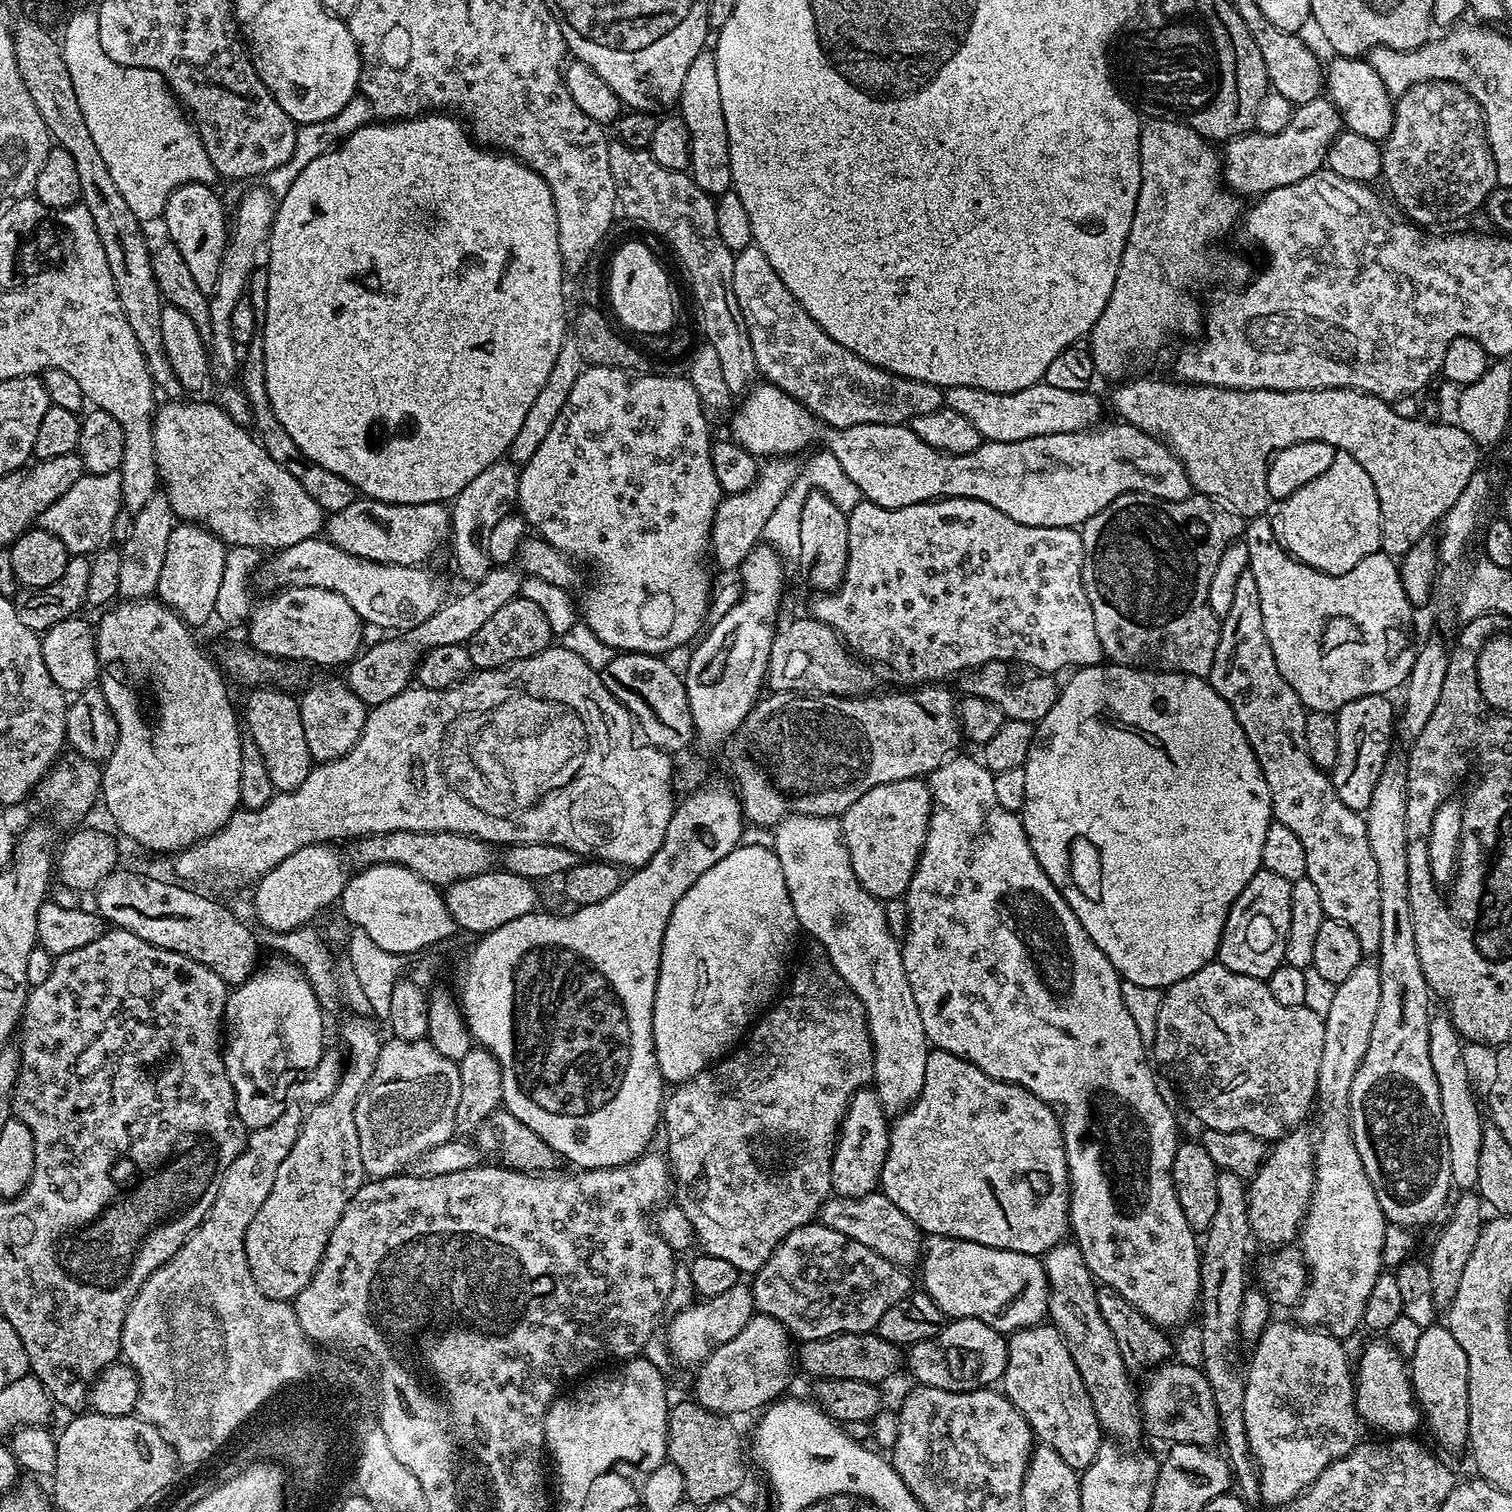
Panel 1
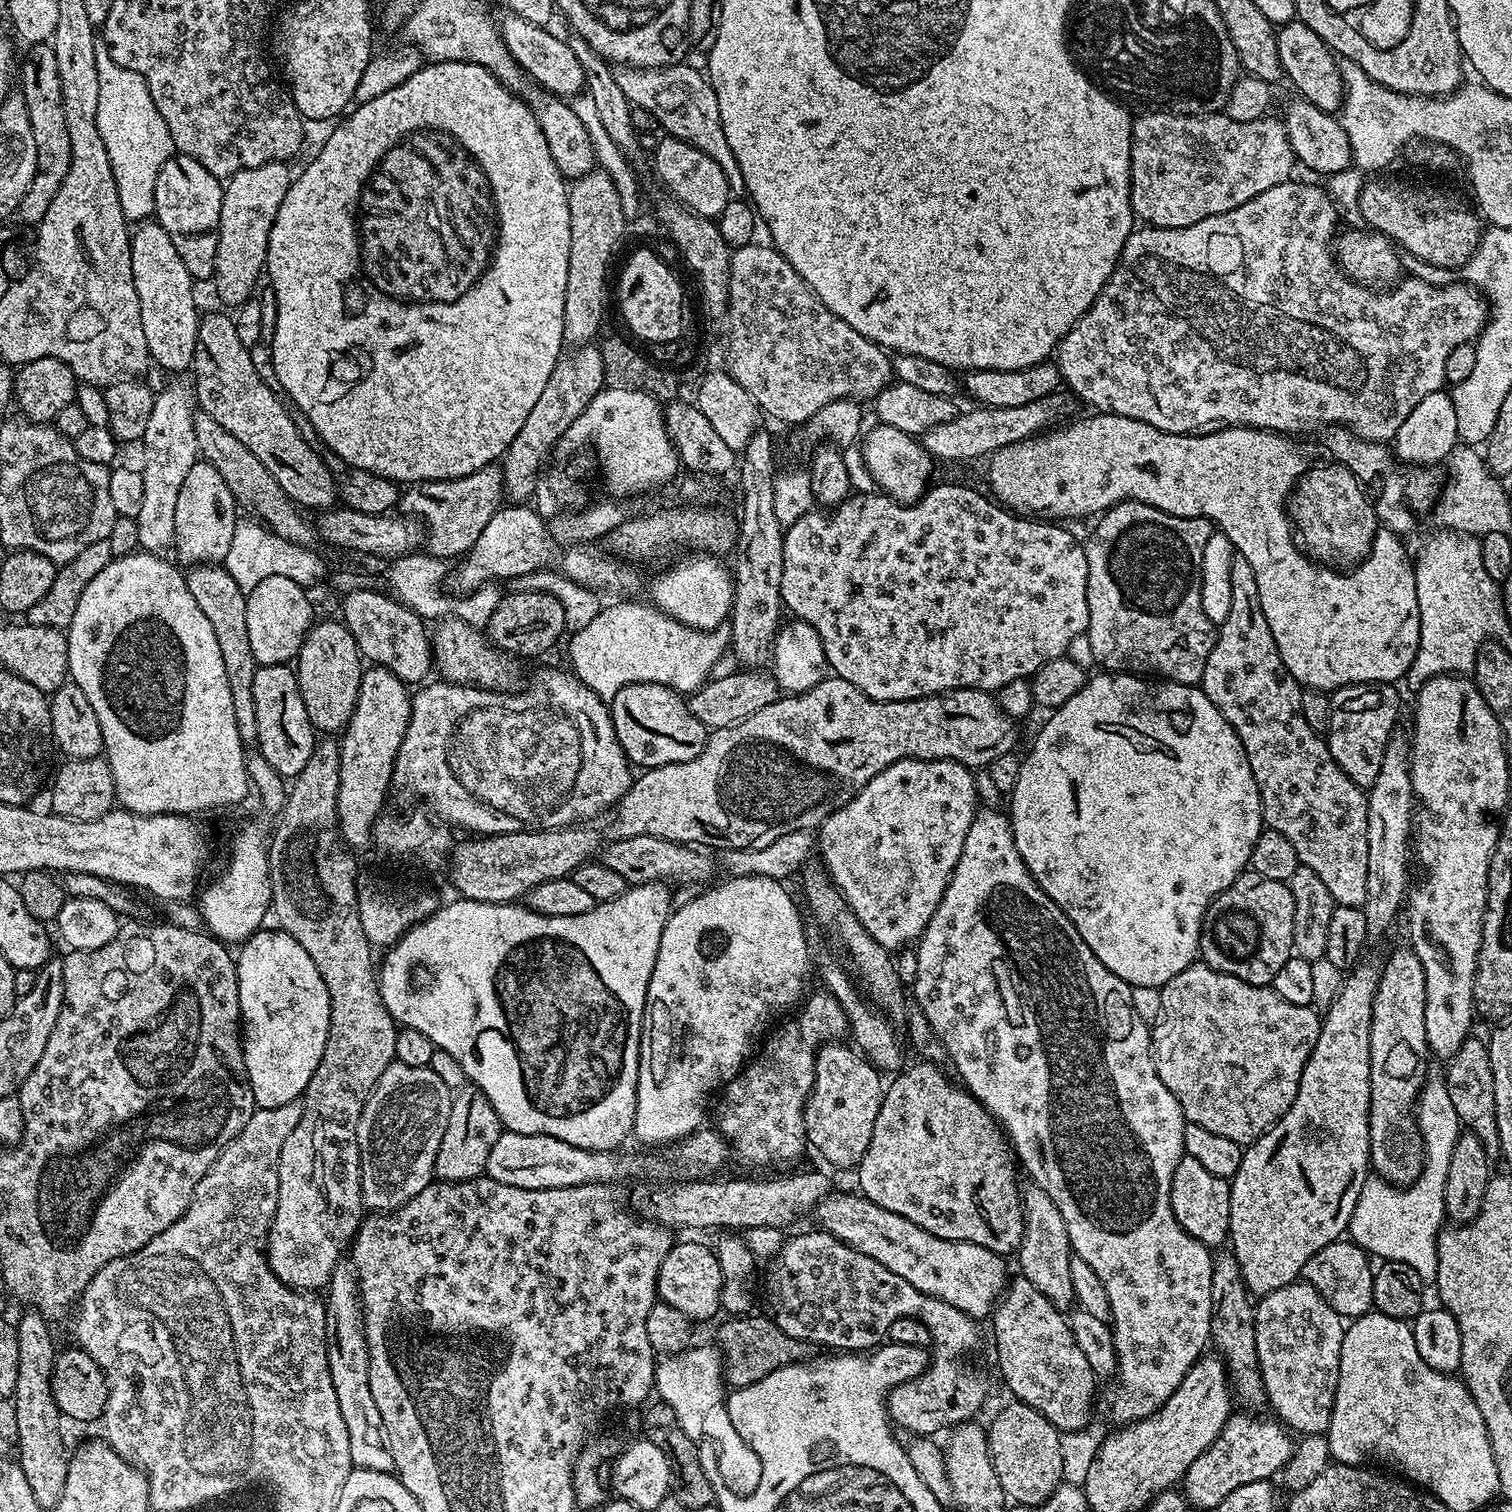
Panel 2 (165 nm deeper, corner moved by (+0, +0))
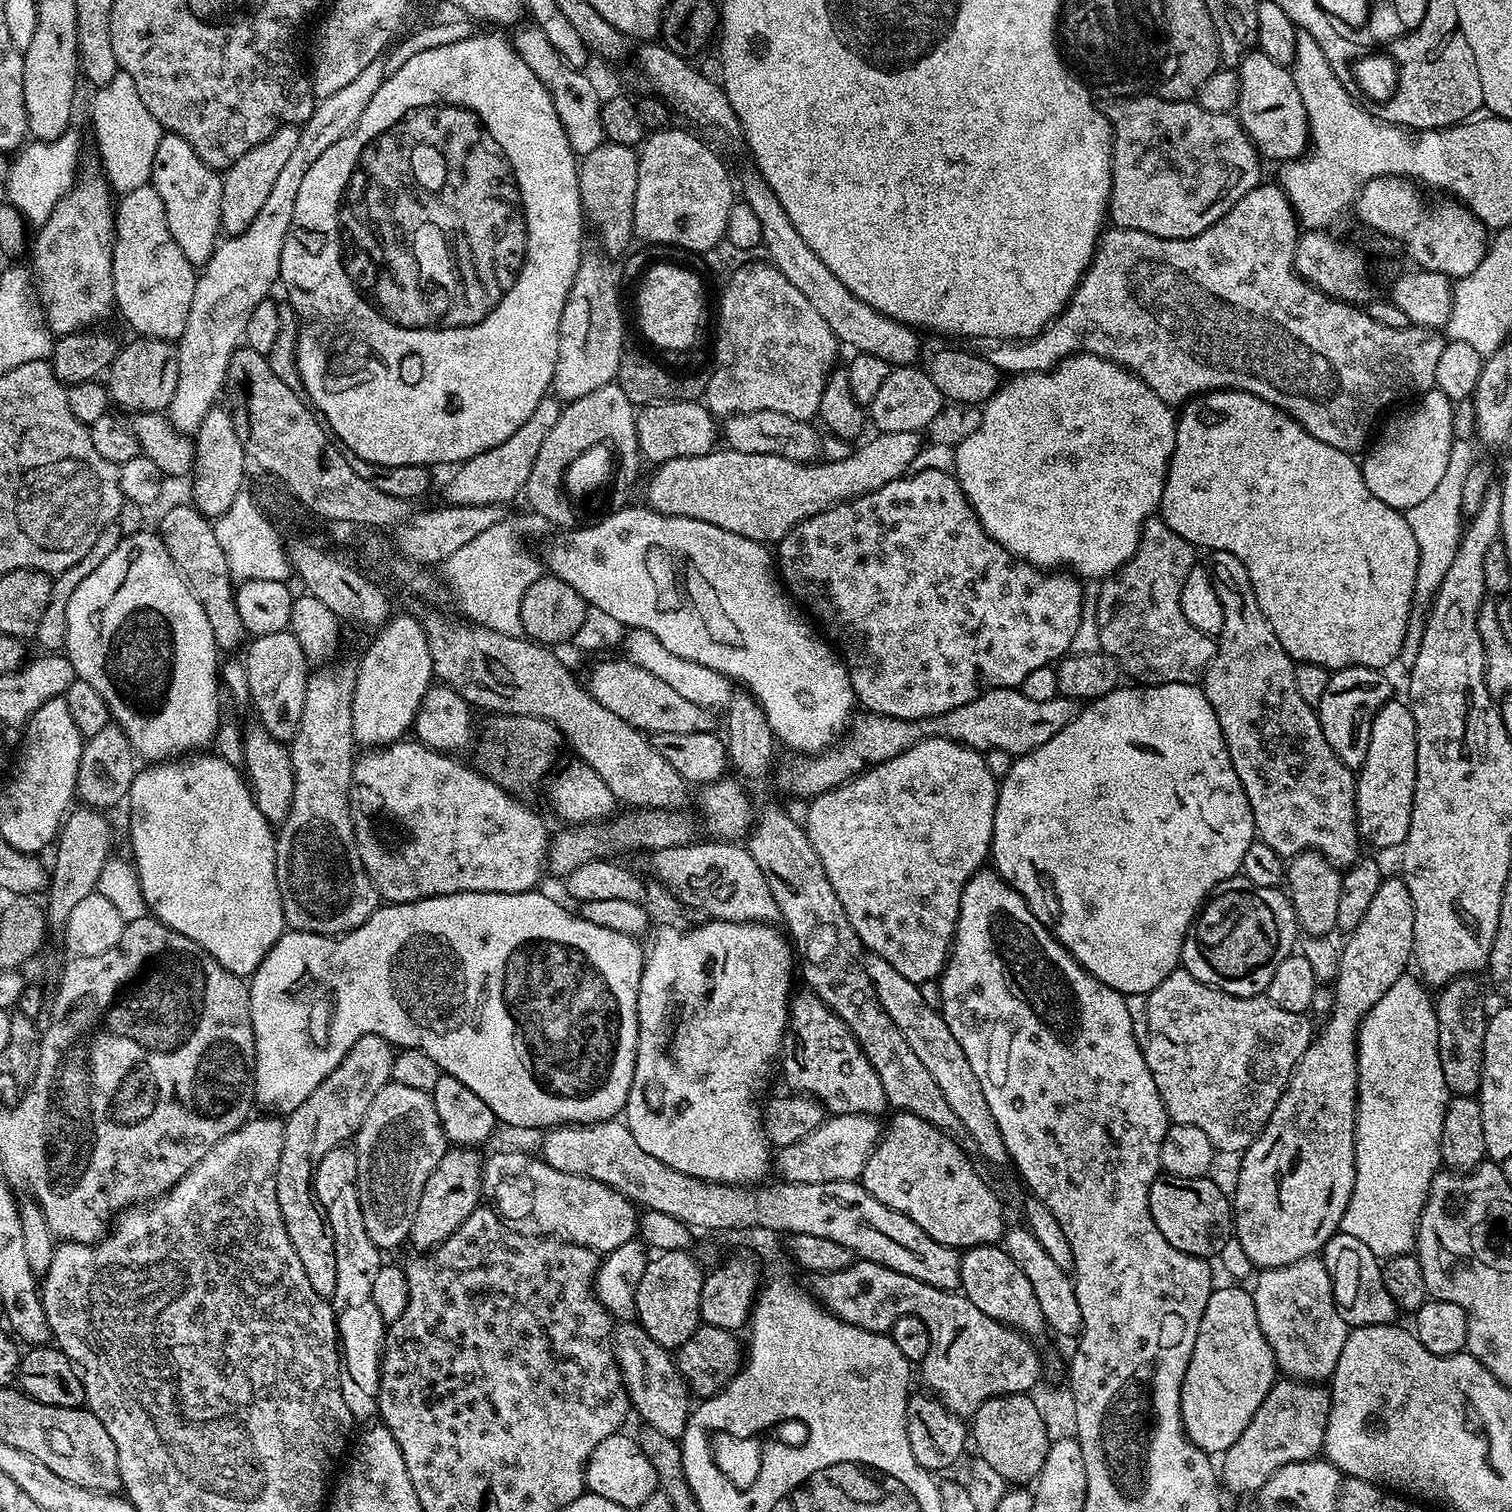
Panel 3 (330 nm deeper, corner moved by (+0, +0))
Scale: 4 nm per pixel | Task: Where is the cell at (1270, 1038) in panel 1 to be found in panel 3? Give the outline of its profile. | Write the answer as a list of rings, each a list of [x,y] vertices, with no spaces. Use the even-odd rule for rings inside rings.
[[[1183,966],[1169,974],[1162,982],[1158,982],[1154,991],[1147,993],[1147,998],[1146,1022],[1150,1026],[1150,1034],[1148,1041],[1142,1047],[1148,1069],[1154,1078],[1154,1086],[1158,1086],[1158,1094],[1168,1112],[1169,1121],[1174,1124],[1198,1126],[1198,1130],[1203,1130],[1206,1133],[1206,1138],[1210,1138],[1212,1145],[1221,1153],[1236,1152],[1236,1154],[1243,1154],[1260,1137],[1260,1132],[1266,1126],[1266,1122],[1270,1122],[1270,1114],[1274,1114],[1274,1110],[1278,1106],[1278,1102],[1302,1058],[1302,1054],[1306,1054],[1306,1050],[1313,1042],[1314,1028],[1312,1032],[1312,1024],[1307,1020],[1309,1017],[1302,1012],[1291,1012],[1290,1010],[1282,1010],[1280,1006],[1274,1006],[1274,1002],[1270,1002],[1267,995],[1238,998],[1226,994],[1220,988],[1212,988],[1209,984],[1198,982]]]

